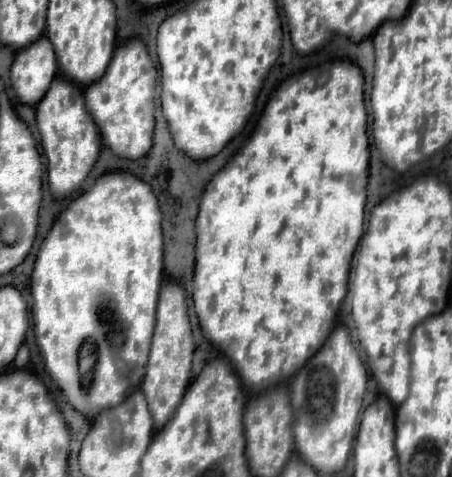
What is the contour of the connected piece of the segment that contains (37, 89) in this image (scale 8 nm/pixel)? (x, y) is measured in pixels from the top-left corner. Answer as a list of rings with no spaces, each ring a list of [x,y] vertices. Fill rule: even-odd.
[[[47,36],[35,40],[31,48],[17,52],[11,66],[11,84],[15,80],[15,94],[23,104],[35,106],[47,92],[57,74],[57,60]]]

